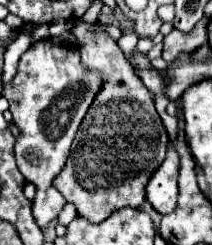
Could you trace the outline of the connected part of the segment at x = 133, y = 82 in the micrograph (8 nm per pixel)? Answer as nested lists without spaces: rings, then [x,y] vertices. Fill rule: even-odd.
[[[75,21],[71,35],[81,45],[81,61],[87,69],[103,75],[103,89],[89,107],[63,171],[53,185],[65,201],[77,207],[77,213],[91,223],[101,223],[121,207],[141,207],[145,203],[145,185],[153,171],[163,163],[169,135],[155,111],[153,95],[135,75],[121,47],[97,23]]]

